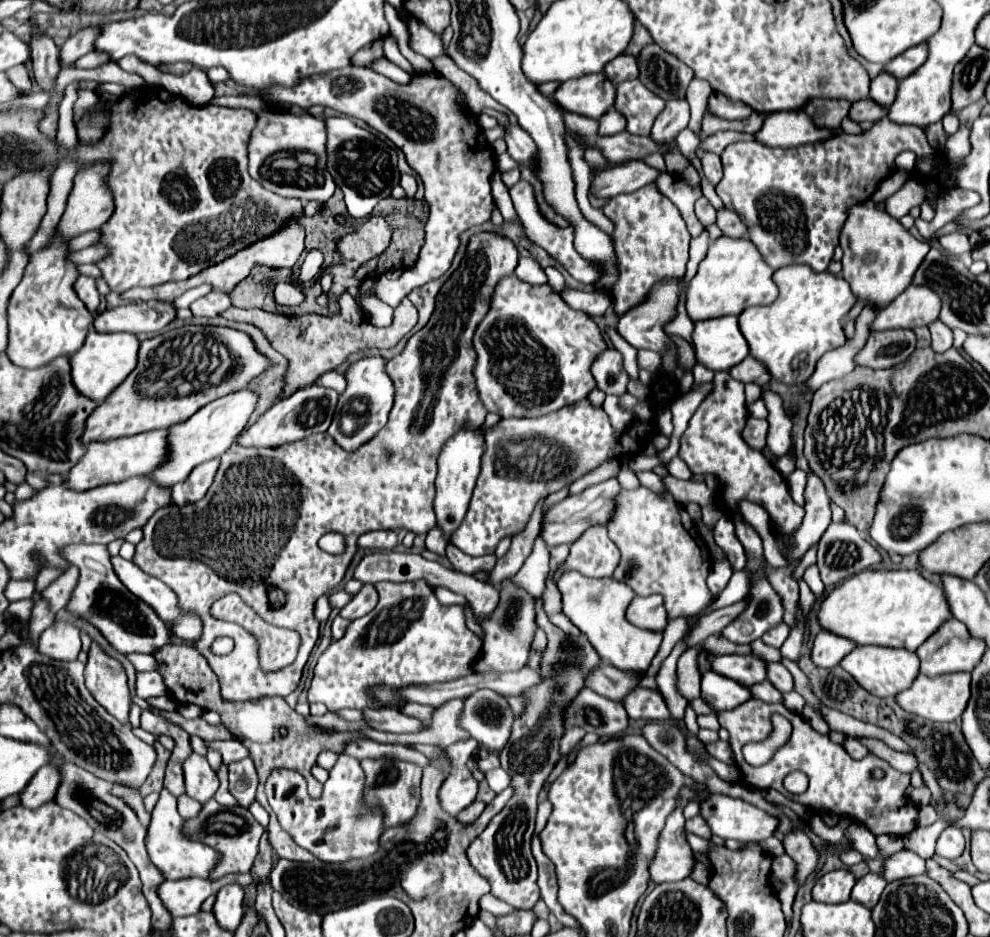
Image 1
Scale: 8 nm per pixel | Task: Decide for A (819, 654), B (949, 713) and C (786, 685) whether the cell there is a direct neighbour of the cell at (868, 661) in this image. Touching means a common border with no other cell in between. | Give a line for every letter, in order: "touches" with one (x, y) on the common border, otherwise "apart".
A: touches (847, 654)
B: touches (909, 686)
C: apart

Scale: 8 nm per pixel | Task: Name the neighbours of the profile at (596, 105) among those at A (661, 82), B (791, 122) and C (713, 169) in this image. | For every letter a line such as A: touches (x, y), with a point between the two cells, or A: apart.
A: apart
B: apart
C: apart

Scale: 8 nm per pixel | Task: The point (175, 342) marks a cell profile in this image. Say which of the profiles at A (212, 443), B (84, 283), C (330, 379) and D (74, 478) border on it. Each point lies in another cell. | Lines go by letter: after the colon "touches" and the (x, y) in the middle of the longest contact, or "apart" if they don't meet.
A: touches (205, 405)
B: apart
C: apart
D: touches (126, 436)

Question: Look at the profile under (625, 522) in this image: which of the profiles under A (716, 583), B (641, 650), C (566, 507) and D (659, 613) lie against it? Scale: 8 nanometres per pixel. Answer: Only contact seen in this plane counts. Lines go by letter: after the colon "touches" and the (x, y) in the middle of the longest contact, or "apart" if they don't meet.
A: touches (706, 578)
B: touches (624, 583)
C: touches (614, 507)
D: touches (662, 598)

